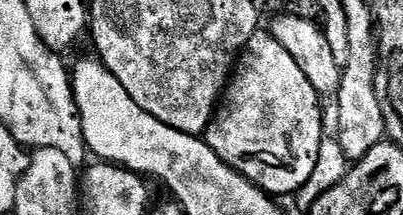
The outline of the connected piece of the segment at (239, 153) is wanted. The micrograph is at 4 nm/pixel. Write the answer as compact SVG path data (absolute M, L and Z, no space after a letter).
M261 27L258 28L255 35L251 35L251 39L245 44L245 48L241 50L240 58L235 66L235 75L230 76L227 82L227 88L219 102L219 111L214 112L209 128L203 134L203 140L219 155L219 159L223 159L223 163L230 165L236 173L242 173L243 176L248 177L254 185L258 185L265 193L270 195L278 195L277 193L296 194L307 183L307 179L311 179L311 171L315 171L315 163L319 163L319 147L326 136L325 121L321 118L321 101L322 98L315 87L311 85L307 75L303 73L303 67L299 67L299 63L295 59L291 59L287 47L283 47L274 39L268 28Z

